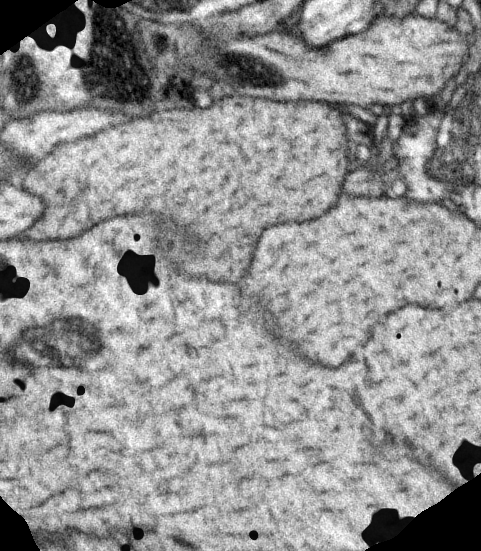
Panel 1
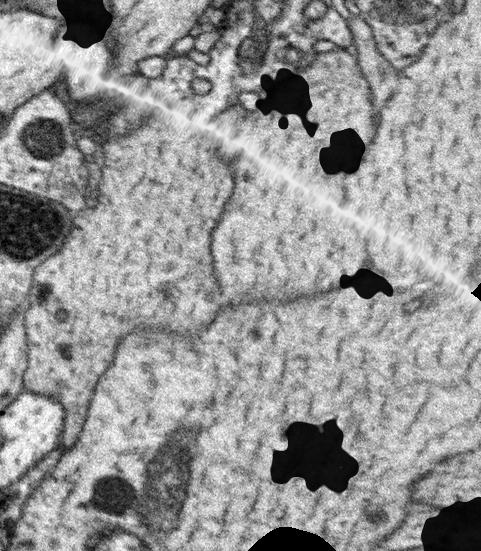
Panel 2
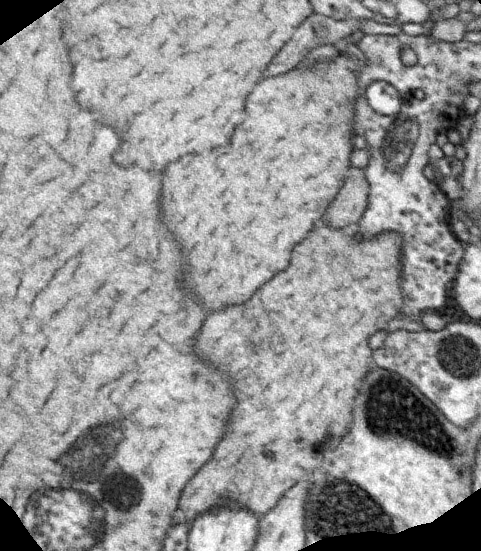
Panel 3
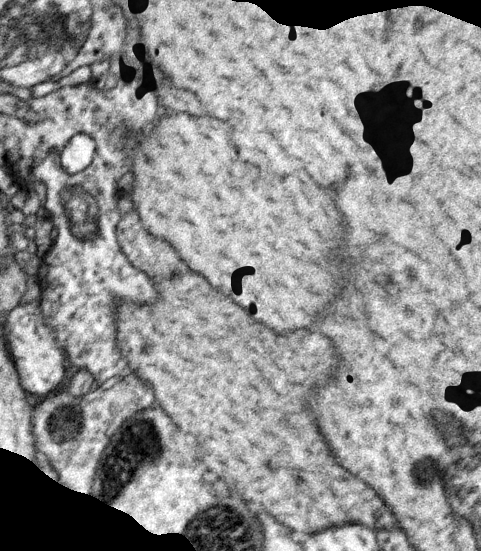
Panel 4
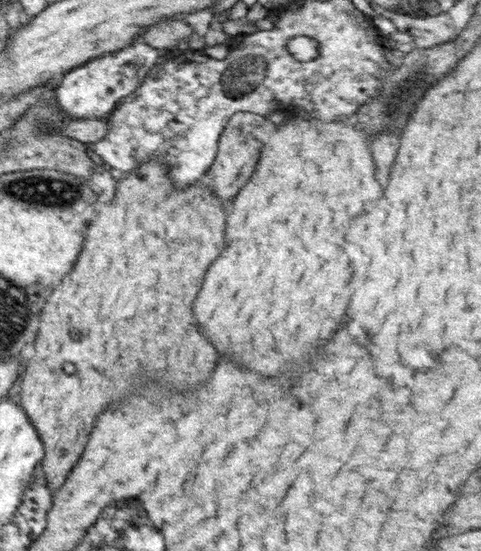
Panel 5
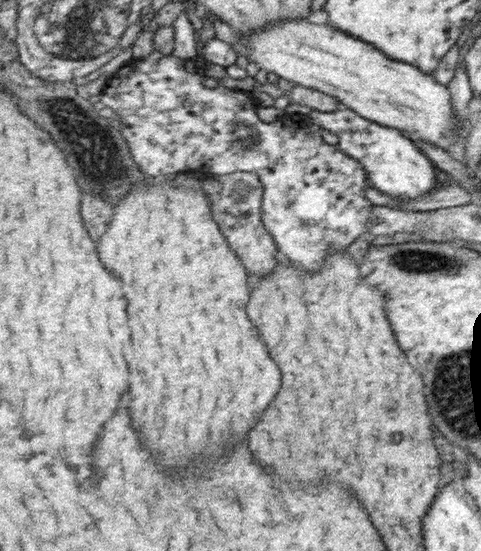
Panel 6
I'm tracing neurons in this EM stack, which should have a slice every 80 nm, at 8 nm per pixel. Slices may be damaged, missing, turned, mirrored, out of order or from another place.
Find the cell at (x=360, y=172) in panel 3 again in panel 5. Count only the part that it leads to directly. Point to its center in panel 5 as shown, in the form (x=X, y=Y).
(x=237, y=155)

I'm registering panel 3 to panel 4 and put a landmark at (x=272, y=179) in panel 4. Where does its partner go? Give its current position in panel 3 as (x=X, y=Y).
(x=200, y=170)

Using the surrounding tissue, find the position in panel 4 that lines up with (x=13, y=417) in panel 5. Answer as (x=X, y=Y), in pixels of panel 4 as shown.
(x=327, y=549)

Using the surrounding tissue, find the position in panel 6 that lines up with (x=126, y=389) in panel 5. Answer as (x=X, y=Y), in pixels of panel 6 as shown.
(x=336, y=455)

